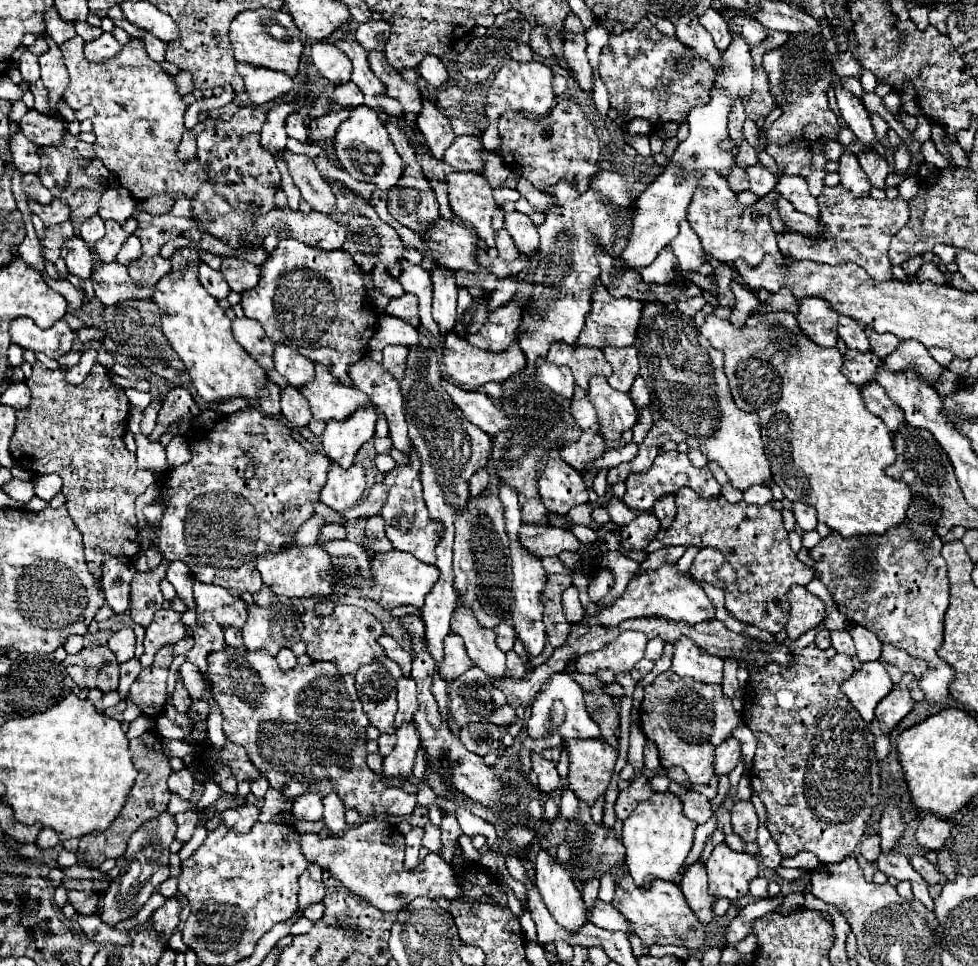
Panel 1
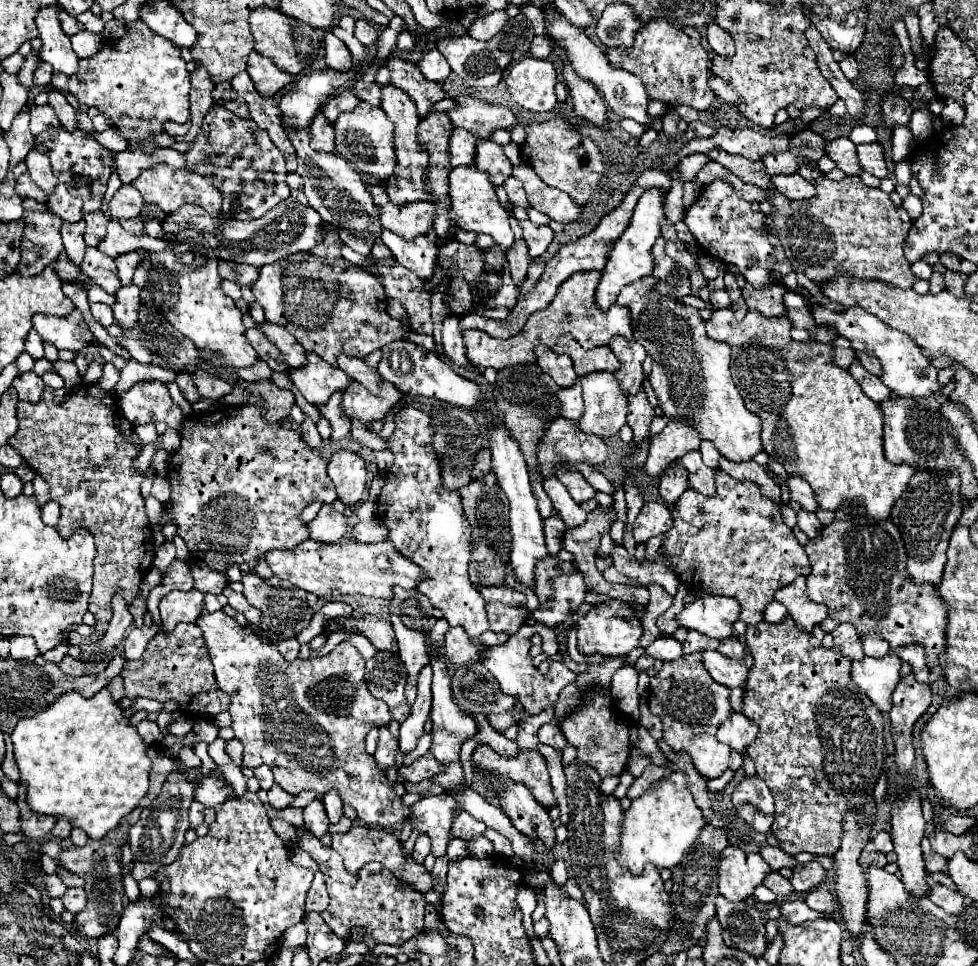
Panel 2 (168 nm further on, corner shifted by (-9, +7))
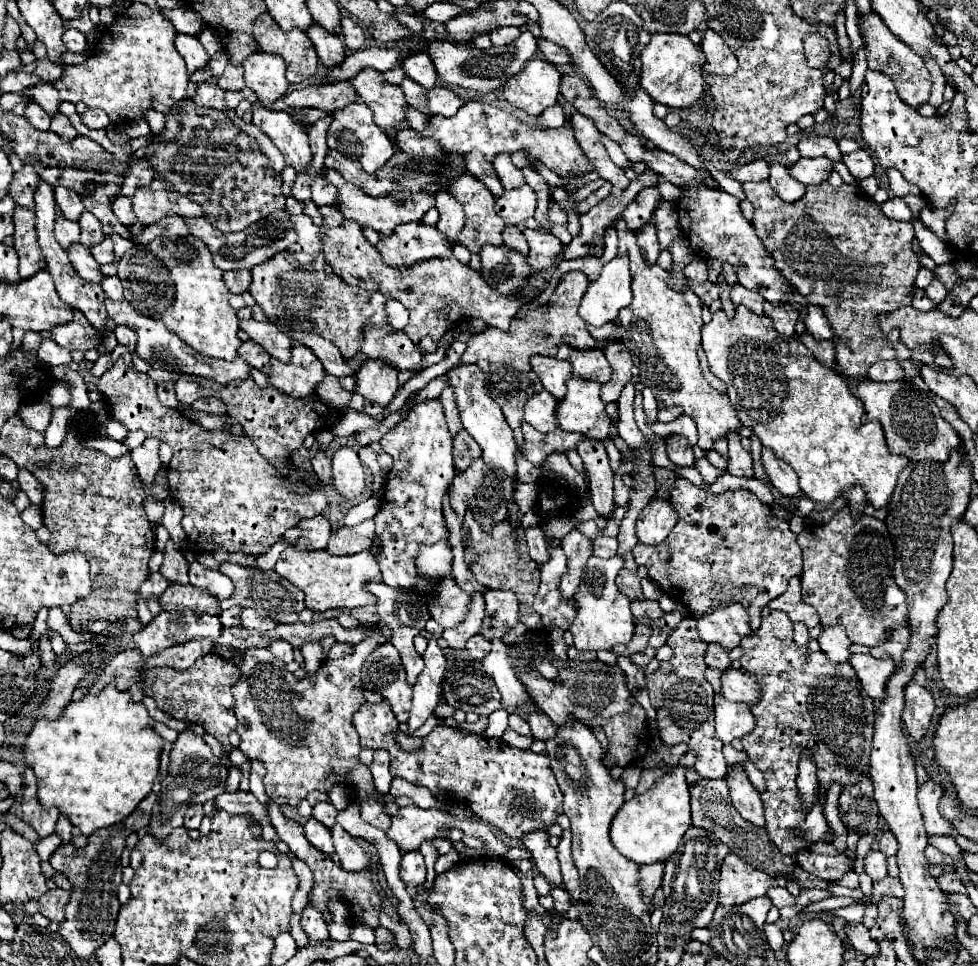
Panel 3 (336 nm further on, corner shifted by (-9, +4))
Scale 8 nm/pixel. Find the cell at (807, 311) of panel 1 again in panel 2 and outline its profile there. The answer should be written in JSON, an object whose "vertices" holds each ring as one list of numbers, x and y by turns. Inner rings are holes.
{"vertices":[[805,304,799,310,789,310,787,316,793,322,793,330,791,336,795,336,795,340,811,340,811,330,817,328,817,322,813,320,811,308]]}

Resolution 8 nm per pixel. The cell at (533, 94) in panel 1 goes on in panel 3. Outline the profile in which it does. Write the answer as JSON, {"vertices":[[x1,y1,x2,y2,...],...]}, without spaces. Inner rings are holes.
{"vertices":[[531,59,525,69,503,85,503,99,529,115,541,115,559,99,559,71,543,59]]}

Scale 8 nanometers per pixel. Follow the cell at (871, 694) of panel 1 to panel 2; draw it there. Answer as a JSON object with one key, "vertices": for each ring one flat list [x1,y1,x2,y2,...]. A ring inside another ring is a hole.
{"vertices":[[887,654,883,658,863,658,853,662,851,680,869,696,881,714,891,710,891,694,901,680,901,658]]}

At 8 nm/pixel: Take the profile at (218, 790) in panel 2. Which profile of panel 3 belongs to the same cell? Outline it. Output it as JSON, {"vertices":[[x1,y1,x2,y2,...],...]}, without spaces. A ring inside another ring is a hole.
{"vertices":[[235,791,235,793,221,793,215,797,215,805,229,815,251,815,261,826,261,836,267,841,276,841,276,831,270,822,265,805,261,805,255,795,247,791]]}

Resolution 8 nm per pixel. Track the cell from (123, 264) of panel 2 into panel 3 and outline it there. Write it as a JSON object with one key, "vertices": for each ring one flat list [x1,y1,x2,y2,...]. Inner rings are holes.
{"vertices":[[107,277,107,279,103,279,101,287,103,287,103,291,105,291,105,295,107,295,109,299,113,299,113,301,123,299,123,285,121,285,121,279,117,279,117,277]]}

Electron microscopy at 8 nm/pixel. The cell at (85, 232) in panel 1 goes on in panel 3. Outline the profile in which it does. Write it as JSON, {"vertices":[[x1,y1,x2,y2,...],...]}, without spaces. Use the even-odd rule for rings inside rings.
{"vertices":[[83,213,79,217,79,225,81,225,81,239,79,243,83,243,85,247,91,247,91,245,97,245,103,241,103,233,101,233,101,223,97,221,95,215,91,213]]}

